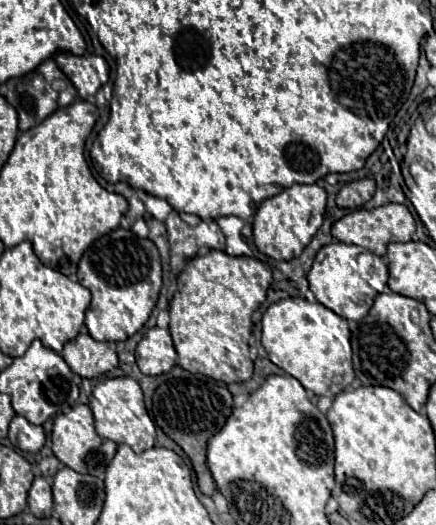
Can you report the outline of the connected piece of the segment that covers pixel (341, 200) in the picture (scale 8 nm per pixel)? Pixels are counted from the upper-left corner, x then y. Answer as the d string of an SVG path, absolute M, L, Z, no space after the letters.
M358 179L358 181L350 181L346 183L336 197L336 205L340 209L360 209L366 201L372 199L374 195L374 181L372 179Z

